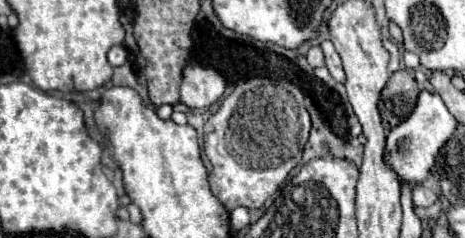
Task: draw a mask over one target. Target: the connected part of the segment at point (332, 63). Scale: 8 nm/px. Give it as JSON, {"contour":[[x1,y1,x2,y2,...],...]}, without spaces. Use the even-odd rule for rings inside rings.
{"contour":[[324,41,324,43,322,43,322,51,324,51,324,57,326,57,326,67,328,67,330,75,332,75,338,83,344,83,346,75,344,75,344,69,342,69,342,59,340,59,340,55,336,53,332,41]]}

